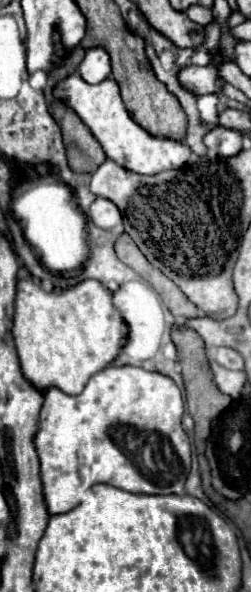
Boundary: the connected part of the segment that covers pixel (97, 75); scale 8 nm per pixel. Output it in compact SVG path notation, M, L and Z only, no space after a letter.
M90 48L78 72L88 84L98 84L110 76L110 56L102 48Z

